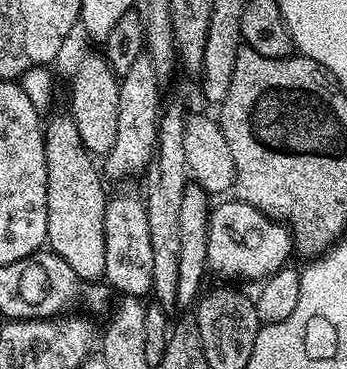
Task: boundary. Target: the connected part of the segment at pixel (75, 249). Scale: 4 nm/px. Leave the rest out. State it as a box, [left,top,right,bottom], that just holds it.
[43,111,108,283]

